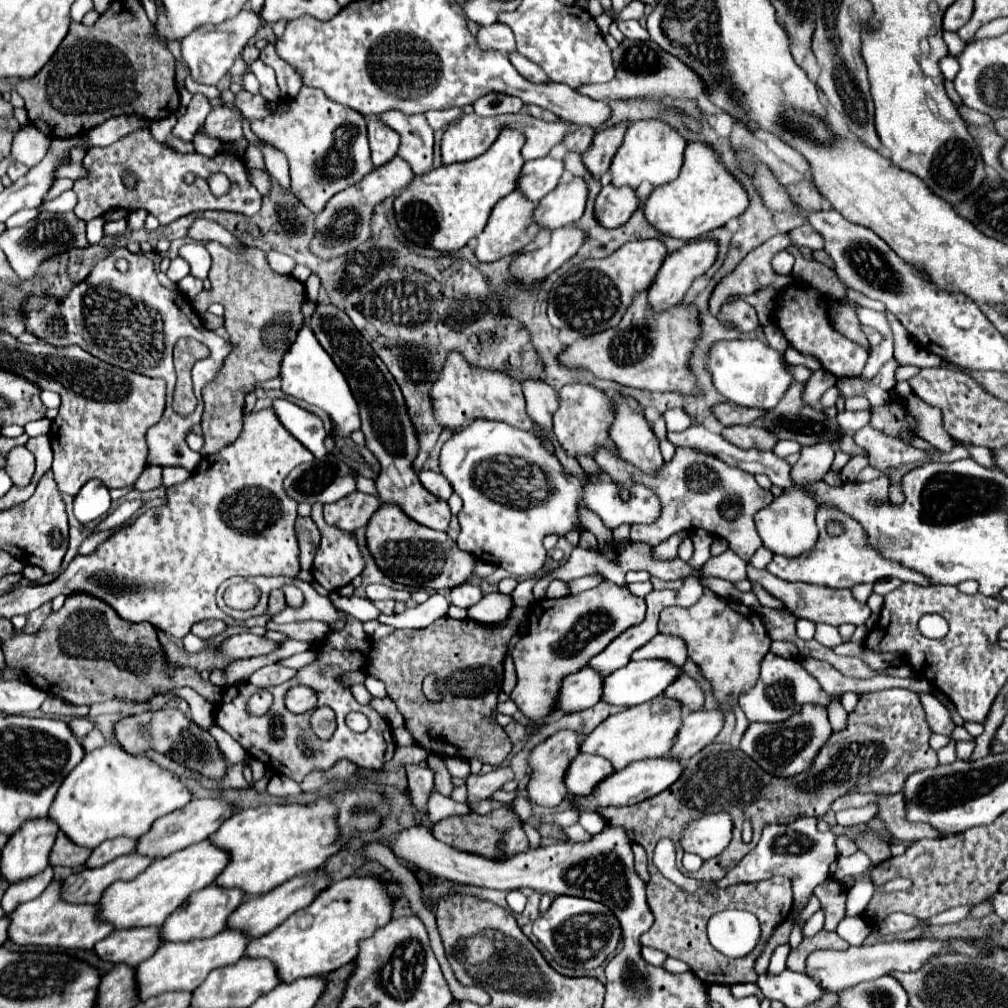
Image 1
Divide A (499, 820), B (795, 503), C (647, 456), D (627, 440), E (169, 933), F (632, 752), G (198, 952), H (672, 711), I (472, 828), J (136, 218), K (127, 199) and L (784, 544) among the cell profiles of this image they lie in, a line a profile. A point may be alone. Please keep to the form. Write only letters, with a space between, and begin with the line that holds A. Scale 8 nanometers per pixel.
A I
B L
C D
E
F H
G
J
K

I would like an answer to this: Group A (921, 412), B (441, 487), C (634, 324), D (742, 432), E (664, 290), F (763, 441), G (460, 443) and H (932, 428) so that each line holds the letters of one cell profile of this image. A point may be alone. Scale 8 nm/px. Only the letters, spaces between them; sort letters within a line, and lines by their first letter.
A H
B
C
D F
E
G

